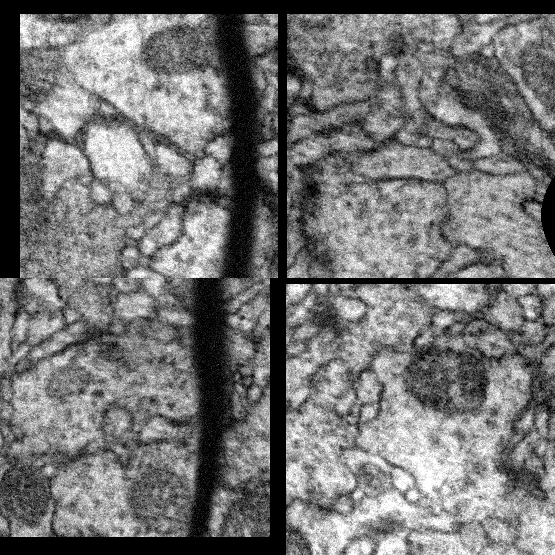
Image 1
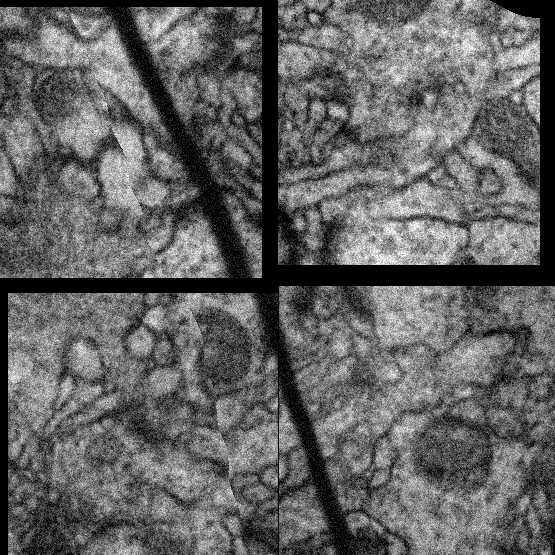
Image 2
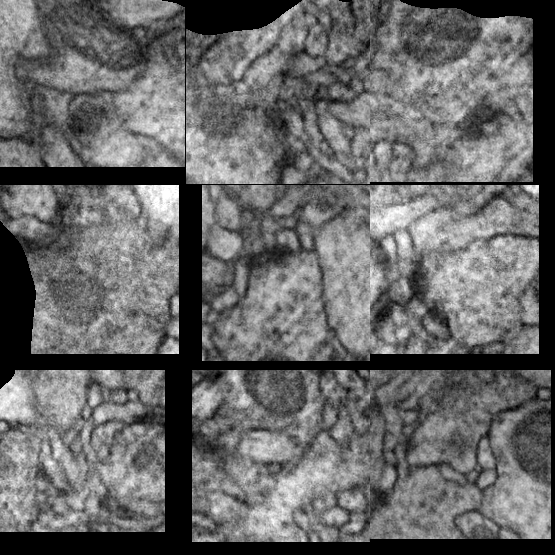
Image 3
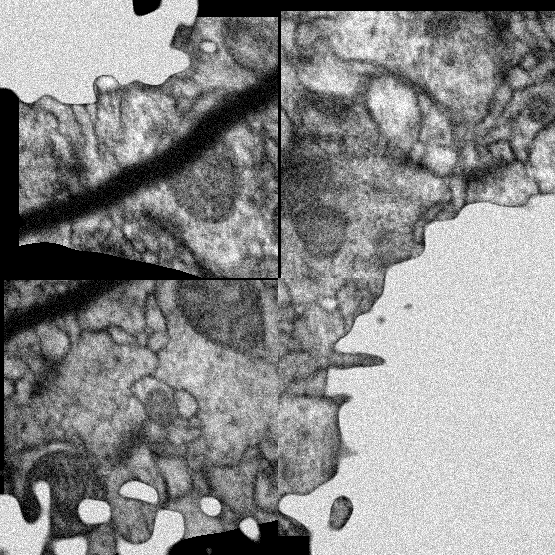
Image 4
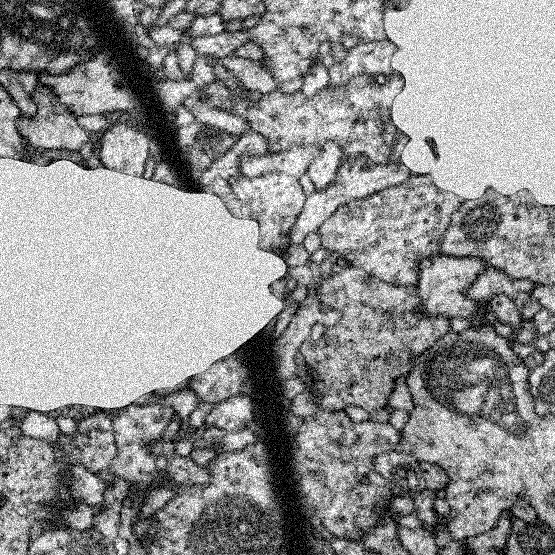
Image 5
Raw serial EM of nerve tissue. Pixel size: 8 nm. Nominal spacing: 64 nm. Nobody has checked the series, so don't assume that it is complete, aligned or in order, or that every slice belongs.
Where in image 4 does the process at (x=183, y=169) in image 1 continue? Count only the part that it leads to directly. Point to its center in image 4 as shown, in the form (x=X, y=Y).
(x=437, y=129)

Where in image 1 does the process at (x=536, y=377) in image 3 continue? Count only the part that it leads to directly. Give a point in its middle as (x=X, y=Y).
(x=463, y=288)

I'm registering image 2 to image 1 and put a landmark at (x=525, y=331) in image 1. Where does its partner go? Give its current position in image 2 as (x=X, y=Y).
(x=536, y=410)

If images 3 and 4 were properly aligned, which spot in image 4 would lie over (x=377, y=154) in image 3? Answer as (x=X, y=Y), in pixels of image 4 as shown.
(x=339, y=301)

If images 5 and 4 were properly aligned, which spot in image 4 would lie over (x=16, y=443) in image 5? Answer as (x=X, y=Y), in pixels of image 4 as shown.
(x=28, y=115)

